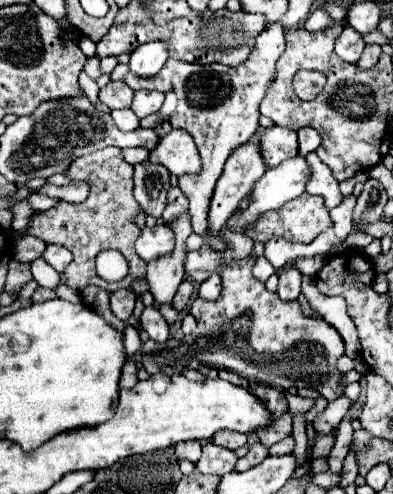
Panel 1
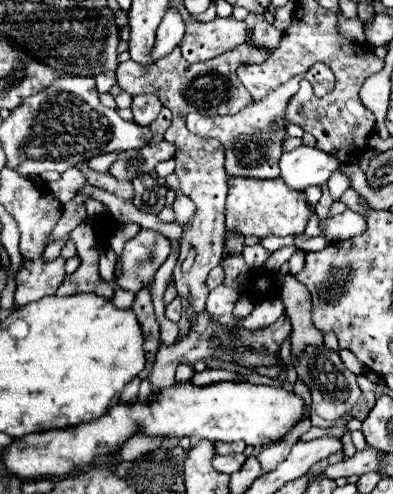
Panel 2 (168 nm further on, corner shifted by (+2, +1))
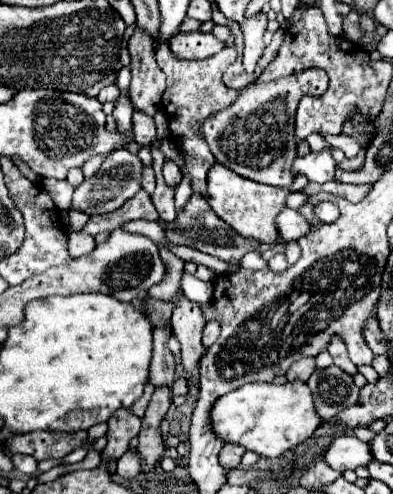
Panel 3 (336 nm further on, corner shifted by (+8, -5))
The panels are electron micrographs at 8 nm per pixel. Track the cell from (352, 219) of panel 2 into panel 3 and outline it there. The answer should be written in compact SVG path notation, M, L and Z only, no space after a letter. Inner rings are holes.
M286 208L276 220L276 230L280 230L282 240L298 240L300 234L306 234L310 230L310 224L296 210Z

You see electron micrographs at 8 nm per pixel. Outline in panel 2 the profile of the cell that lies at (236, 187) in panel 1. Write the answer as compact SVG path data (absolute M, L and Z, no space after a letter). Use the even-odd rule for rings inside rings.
M314 64L308 74L300 74L294 76L292 80L288 80L284 86L276 88L274 92L270 92L264 100L260 102L252 102L250 106L246 106L242 112L234 114L234 116L202 116L200 112L192 112L188 116L188 130L194 132L210 132L212 138L218 138L224 148L226 148L226 176L234 178L258 178L258 180L268 180L268 178L278 178L280 168L278 168L278 160L282 156L282 140L286 136L284 132L284 110L288 100L298 92L298 82L302 78L312 78L312 88L314 92L322 92L328 94L334 88L334 74L326 64Z

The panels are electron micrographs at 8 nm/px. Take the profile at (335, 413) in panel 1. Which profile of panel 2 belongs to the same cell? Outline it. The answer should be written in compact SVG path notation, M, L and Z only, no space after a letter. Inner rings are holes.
M302 420L302 422L298 422L298 424L284 436L284 440L264 446L262 452L258 454L258 460L260 460L260 464L262 464L262 472L268 472L268 470L272 470L276 464L280 464L280 462L288 456L290 448L300 440L300 436L310 430L310 426L312 426L310 420Z

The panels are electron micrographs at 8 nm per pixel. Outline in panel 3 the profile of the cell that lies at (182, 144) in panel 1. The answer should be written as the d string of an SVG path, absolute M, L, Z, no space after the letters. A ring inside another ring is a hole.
M114 150L106 162L100 166L100 170L92 176L92 178L86 178L76 190L74 190L74 198L72 198L72 206L70 208L76 208L76 210L88 210L88 214L104 214L104 212L114 212L118 210L128 198L132 198L138 190L140 190L140 174L142 174L142 162L136 154L128 152L128 150Z

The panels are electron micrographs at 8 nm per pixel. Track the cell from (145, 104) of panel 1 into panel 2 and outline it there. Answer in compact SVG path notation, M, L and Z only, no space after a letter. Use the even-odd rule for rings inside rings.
M138 94L132 98L132 106L130 106L134 114L134 122L140 126L150 126L150 122L158 116L160 108L162 102L154 94Z

